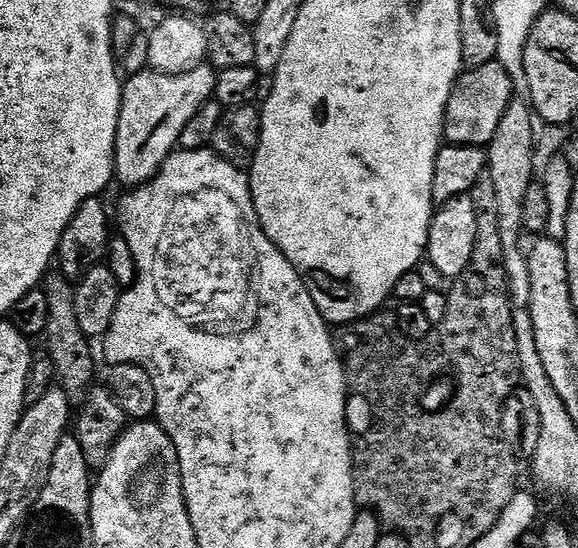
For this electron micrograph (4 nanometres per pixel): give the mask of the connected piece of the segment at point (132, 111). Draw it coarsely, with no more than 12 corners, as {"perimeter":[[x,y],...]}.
{"perimeter":[[207,64],[123,83],[114,178],[149,182],[213,101]]}

